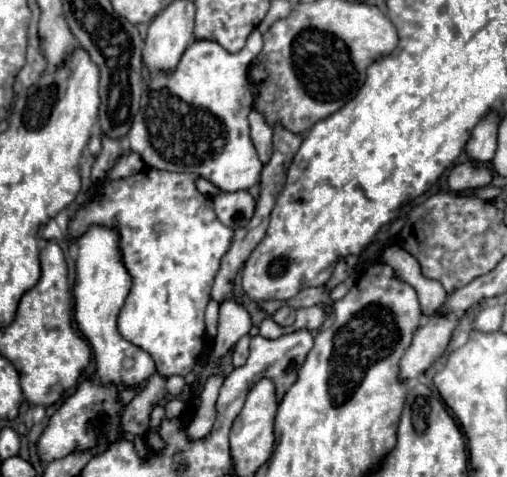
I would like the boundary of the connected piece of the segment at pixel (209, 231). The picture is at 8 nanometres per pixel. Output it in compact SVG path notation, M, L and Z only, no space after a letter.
M144 169L140 171L138 175L134 177L126 177L122 181L104 181L102 185L102 191L96 195L94 201L90 201L88 205L80 207L76 217L70 221L70 233L74 239L78 239L92 223L100 223L100 225L106 225L106 227L116 227L120 231L120 249L122 249L122 261L128 269L128 273L132 275L132 289L130 289L130 295L126 299L126 305L122 307L122 313L118 317L118 329L122 333L124 339L128 339L130 343L138 345L140 349L144 349L146 353L152 355L154 363L156 363L156 369L160 375L164 377L170 377L170 375L182 375L186 377L194 363L196 363L196 357L202 353L202 347L204 347L204 311L206 311L206 305L210 301L210 287L214 283L214 277L218 273L218 265L222 261L222 257L226 255L226 249L230 249L230 241L234 241L234 231L226 225L222 225L222 221L218 221L216 213L214 213L214 201L200 193L196 189L196 181L200 179L198 173L170 173L170 171L162 171L162 169Z

